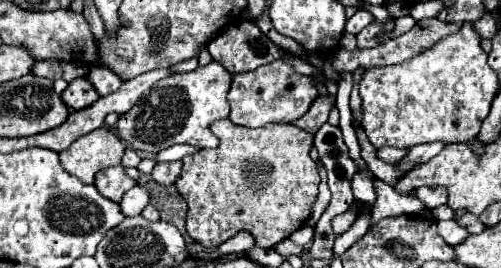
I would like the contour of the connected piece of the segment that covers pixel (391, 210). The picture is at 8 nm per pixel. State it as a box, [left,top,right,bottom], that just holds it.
[373,180,423,224]

